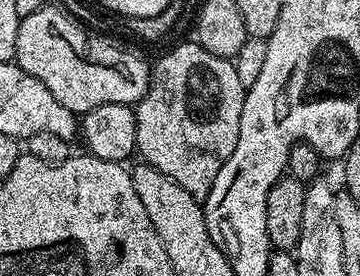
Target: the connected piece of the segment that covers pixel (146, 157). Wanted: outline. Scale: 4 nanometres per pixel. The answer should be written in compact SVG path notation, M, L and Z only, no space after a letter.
M188 39L184 45L169 50L159 62L154 62L151 86L138 105L134 106L138 156L146 164L157 167L161 175L169 175L173 183L185 187L193 199L200 203L206 201L213 187L213 179L217 179L217 171L221 171L225 159L233 155L233 147L237 147L237 135L241 131L241 107L246 94L247 89L237 75L234 60L213 55L205 51L205 47Z

